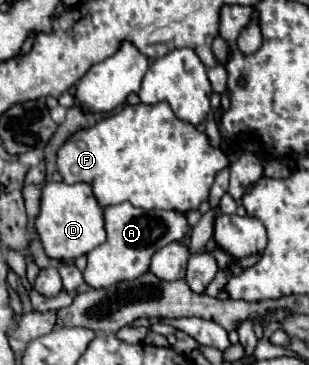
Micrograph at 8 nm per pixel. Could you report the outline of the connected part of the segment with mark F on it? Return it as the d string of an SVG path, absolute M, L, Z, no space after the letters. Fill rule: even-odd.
M168 102L138 104L138 106L126 104L120 112L114 112L102 118L92 128L74 132L60 146L56 156L58 156L56 168L62 174L64 182L66 184L88 182L102 208L130 202L144 210L164 208L164 210L178 210L184 214L190 210L198 210L198 206L204 200L208 200L216 174L228 166L228 158L220 148L214 148L210 144L210 138L206 136L206 132L200 132L196 126L176 118Z

